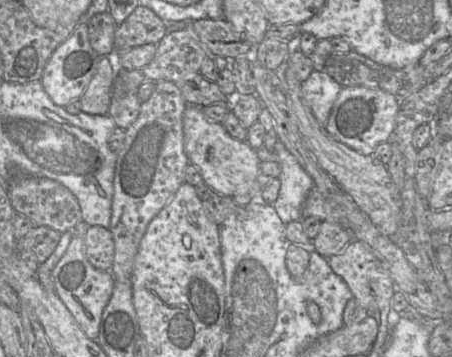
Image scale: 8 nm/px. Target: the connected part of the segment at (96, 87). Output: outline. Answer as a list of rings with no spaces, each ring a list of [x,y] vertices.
[[[107,56],[101,57],[91,81],[80,97],[81,111],[89,115],[107,115],[114,80],[112,64]]]

